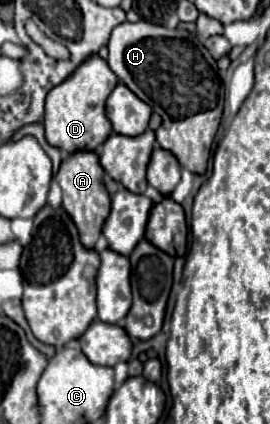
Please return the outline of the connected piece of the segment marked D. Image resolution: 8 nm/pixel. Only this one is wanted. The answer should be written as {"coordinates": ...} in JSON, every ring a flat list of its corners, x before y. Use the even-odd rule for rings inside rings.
{"coordinates":[[98,54,88,56,62,84,54,86,46,96,46,114,44,114,44,128,48,144,56,148,64,148,68,154,74,150,94,150,100,146,110,134,112,124,104,114,104,104,114,90,116,74,110,70,106,60]]}

